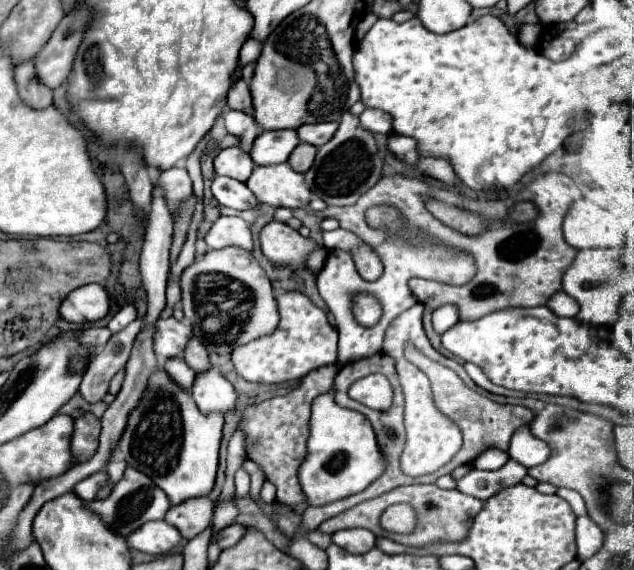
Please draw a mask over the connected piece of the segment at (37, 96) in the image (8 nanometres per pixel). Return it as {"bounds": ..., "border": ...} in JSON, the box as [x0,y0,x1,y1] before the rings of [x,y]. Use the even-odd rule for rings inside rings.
{"bounds":[16,57,52,107],"border":[[[34,57],[26,59],[24,63],[20,63],[16,67],[16,85],[18,85],[18,93],[24,99],[24,103],[28,103],[30,107],[48,107],[52,103],[52,89],[46,87],[38,75],[36,75],[36,67],[34,67]]]}

